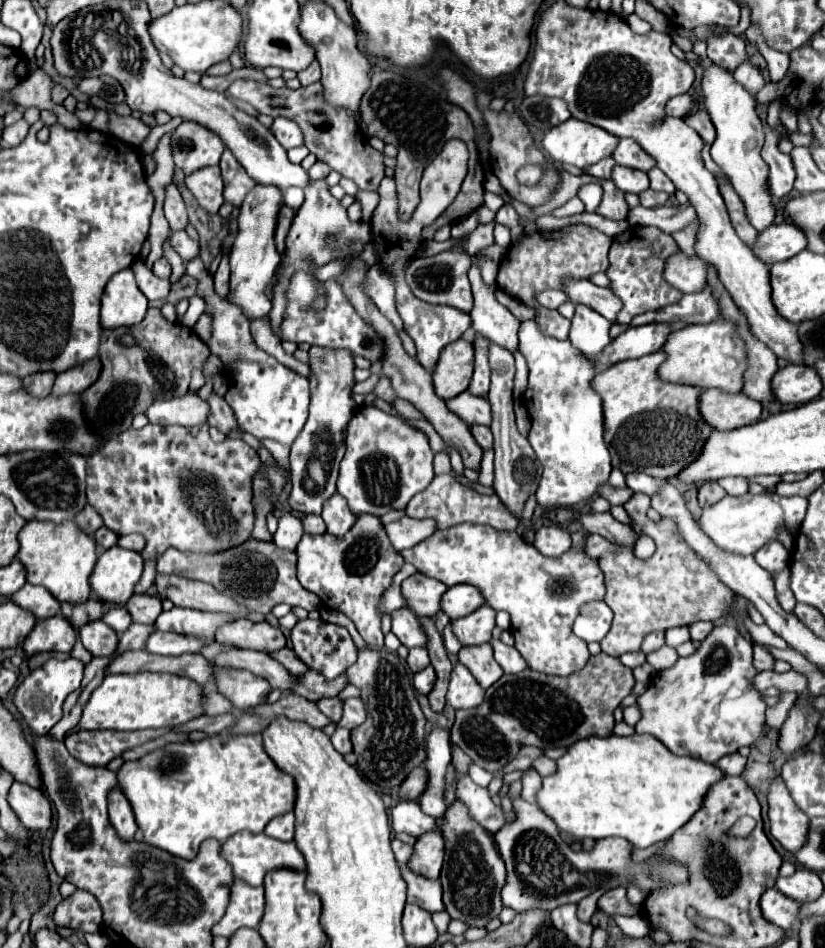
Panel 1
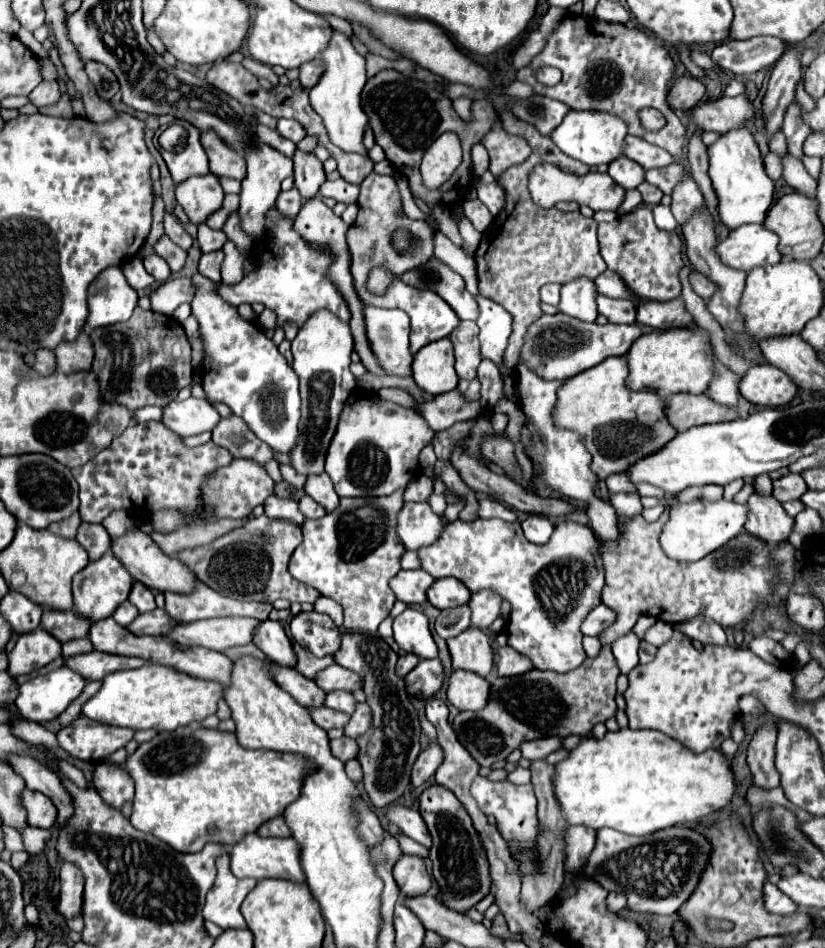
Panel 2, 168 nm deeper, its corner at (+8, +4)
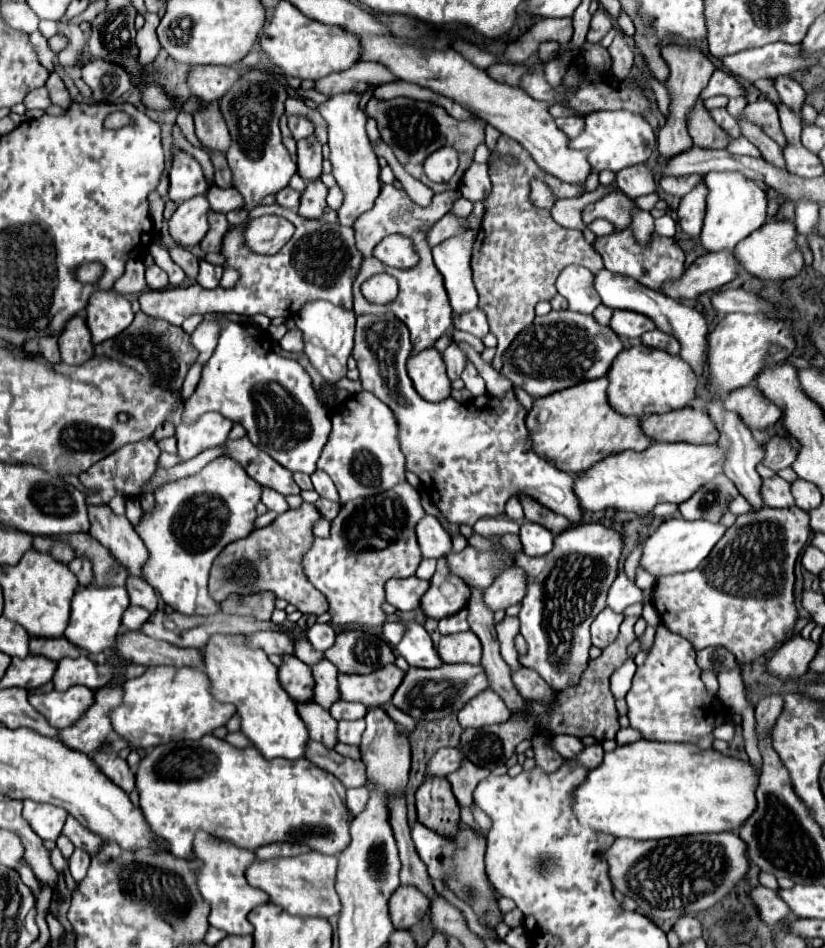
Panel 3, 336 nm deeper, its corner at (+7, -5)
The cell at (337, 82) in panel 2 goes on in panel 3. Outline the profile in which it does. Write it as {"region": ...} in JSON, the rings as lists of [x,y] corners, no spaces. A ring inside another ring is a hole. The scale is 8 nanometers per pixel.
{"region":[[[338,93],[332,95],[330,101],[318,105],[320,115],[328,123],[328,145],[330,145],[330,163],[332,175],[344,193],[342,207],[338,209],[338,221],[342,225],[352,227],[354,221],[374,207],[376,197],[380,195],[380,167],[366,135],[366,113],[358,107],[360,95],[358,93]]]}

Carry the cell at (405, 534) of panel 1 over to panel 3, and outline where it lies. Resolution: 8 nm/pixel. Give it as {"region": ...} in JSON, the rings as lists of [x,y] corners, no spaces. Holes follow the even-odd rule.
{"region":[[[426,515],[422,521],[418,521],[416,533],[418,533],[418,545],[422,549],[422,557],[440,559],[452,551],[452,539],[436,517]]]}

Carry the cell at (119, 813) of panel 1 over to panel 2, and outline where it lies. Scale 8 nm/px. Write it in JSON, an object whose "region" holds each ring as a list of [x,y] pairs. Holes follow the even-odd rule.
{"region":[[[109,762],[97,764],[93,784],[99,796],[115,810],[121,810],[123,804],[133,800],[133,792],[135,792],[133,780],[129,780],[129,774],[125,772],[123,766]]]}

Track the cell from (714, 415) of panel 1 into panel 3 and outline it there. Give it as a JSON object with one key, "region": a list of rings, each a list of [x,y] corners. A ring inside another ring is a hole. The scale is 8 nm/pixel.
{"region":[[[684,407],[678,411],[668,411],[664,415],[648,415],[640,421],[640,429],[652,441],[666,441],[666,443],[716,443],[718,429],[710,421],[704,409]]]}

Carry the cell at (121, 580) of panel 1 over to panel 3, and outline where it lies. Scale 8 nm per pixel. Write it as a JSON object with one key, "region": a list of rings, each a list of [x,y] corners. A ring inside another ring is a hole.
{"region":[[[94,583],[88,585],[88,587],[82,587],[72,597],[72,613],[70,613],[64,637],[72,645],[76,645],[78,649],[82,649],[86,653],[108,651],[114,645],[114,641],[116,641],[116,635],[120,631],[122,613],[126,611],[128,605],[130,605],[130,601],[128,601],[128,593],[126,593],[124,587],[100,589]]]}

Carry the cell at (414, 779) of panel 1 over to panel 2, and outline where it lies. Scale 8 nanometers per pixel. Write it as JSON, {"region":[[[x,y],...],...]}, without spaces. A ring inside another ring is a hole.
{"region":[[[431,746],[431,748],[423,750],[421,756],[413,764],[413,770],[411,770],[411,786],[425,784],[435,774],[435,770],[441,764],[441,760],[443,760],[443,750],[439,746]]]}

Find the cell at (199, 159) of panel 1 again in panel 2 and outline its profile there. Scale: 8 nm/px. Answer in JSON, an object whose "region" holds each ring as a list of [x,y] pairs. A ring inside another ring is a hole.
{"region":[[[185,122],[183,126],[189,132],[187,148],[177,154],[159,150],[175,184],[181,184],[183,180],[187,180],[189,176],[195,176],[195,174],[209,174],[207,154],[201,144],[201,132],[197,128],[193,128],[189,122]]]}

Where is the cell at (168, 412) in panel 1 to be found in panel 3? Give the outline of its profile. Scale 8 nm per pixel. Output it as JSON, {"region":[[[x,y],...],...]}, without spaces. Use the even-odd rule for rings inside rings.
{"region":[[[204,413],[194,425],[180,423],[176,427],[176,439],[178,439],[176,455],[180,457],[180,463],[196,457],[204,449],[222,445],[228,439],[232,427],[234,423],[220,413]]]}

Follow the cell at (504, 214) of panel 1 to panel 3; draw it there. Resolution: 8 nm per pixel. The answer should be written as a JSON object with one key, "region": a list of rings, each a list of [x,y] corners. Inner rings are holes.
{"region":[[[476,163],[466,169],[462,183],[460,183],[460,193],[468,201],[482,201],[490,193],[490,177],[488,177],[488,165],[486,163]]]}

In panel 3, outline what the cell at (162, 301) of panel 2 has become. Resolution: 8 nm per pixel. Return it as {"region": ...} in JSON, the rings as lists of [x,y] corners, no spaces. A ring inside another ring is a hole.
{"region":[[[282,205],[256,207],[250,211],[248,220],[260,215],[280,215],[296,227],[292,239],[276,255],[264,257],[248,251],[242,235],[247,223],[230,225],[230,233],[224,237],[222,255],[226,259],[224,269],[234,269],[240,273],[240,279],[232,289],[220,286],[215,289],[204,289],[196,284],[188,287],[166,287],[162,291],[144,291],[138,297],[142,311],[146,315],[166,319],[172,325],[182,325],[186,317],[206,315],[206,313],[240,313],[240,315],[262,313],[270,319],[294,317],[306,301],[316,301],[316,299],[326,299],[344,309],[352,309],[352,283],[364,261],[362,253],[354,245],[354,229],[344,227],[340,223],[326,223],[324,219],[304,219]]]}

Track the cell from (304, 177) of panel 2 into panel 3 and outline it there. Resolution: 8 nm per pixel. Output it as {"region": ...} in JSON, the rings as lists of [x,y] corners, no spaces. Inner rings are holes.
{"region":[[[312,135],[298,141],[298,173],[312,181],[322,173],[322,143]]]}

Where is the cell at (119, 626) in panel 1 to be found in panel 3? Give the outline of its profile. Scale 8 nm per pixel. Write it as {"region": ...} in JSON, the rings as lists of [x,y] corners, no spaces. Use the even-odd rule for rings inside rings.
{"region":[[[130,605],[122,617],[122,627],[128,631],[138,631],[148,621],[148,617],[150,617],[150,613],[144,607]]]}

